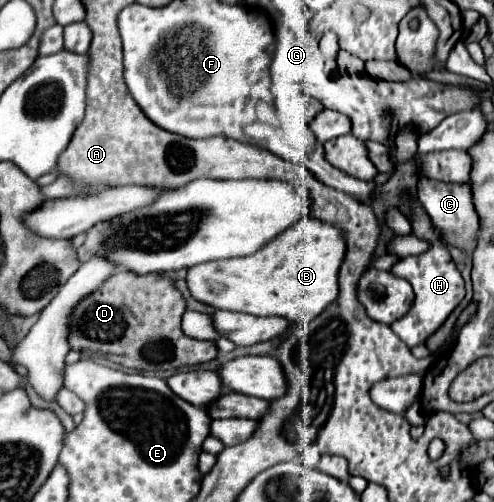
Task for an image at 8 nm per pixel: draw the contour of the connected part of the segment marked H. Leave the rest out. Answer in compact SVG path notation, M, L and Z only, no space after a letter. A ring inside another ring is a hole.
M414 202L414 210L411 212L411 226L412 234L418 236L418 238L426 238L432 242L432 248L426 252L426 254L420 254L420 256L408 256L408 258L402 258L394 268L392 272L406 278L412 288L414 288L414 304L408 312L408 316L402 316L398 322L390 324L390 328L398 334L398 338L408 344L408 346L418 346L418 344L424 344L426 338L436 332L442 322L450 316L450 312L462 302L464 298L464 280L460 276L460 272L456 270L456 264L452 262L448 250L440 244L440 240L434 233L434 229L429 216L425 213L424 208L419 202Z

